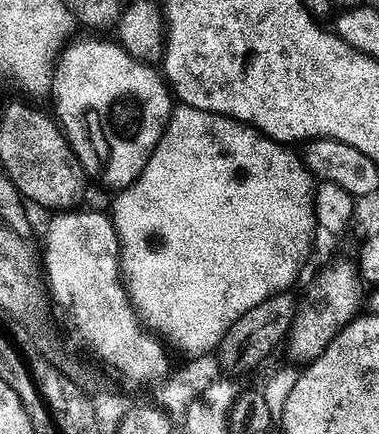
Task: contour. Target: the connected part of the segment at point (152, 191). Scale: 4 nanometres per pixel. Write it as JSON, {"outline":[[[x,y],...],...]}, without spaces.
{"outline":[[[178,105],[171,110],[164,133],[152,157],[148,157],[148,165],[144,165],[140,177],[136,177],[136,181],[132,181],[115,194],[118,196],[114,199],[112,218],[115,237],[118,239],[118,270],[129,305],[143,328],[146,326],[148,330],[155,331],[160,338],[167,339],[176,350],[183,351],[183,356],[211,354],[237,318],[243,317],[248,310],[255,309],[256,305],[268,301],[273,295],[289,292],[294,278],[301,273],[302,266],[310,255],[314,235],[316,236],[314,221],[316,183],[301,158],[290,151],[293,150],[289,146],[277,143],[248,123],[241,123],[238,119],[220,113]]]}

